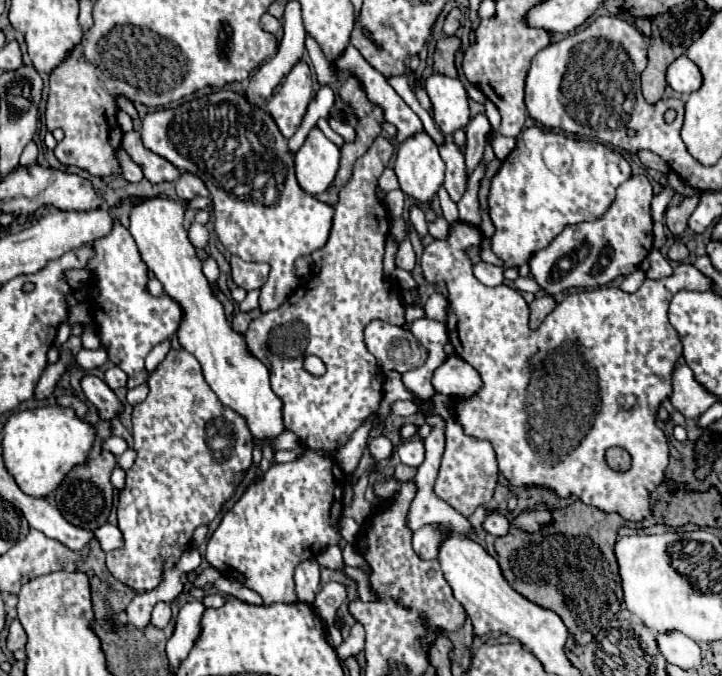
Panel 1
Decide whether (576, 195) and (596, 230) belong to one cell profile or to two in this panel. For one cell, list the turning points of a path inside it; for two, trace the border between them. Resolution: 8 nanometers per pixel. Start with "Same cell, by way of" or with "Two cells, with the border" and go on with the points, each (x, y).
Two cells, with the border (544, 249), (551, 244), (551, 241), (559, 233), (563, 232), (565, 227), (596, 221), (603, 217), (615, 200), (617, 189), (630, 179)

